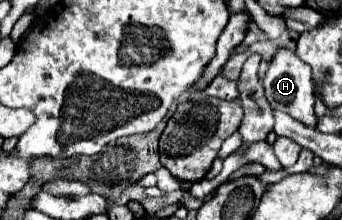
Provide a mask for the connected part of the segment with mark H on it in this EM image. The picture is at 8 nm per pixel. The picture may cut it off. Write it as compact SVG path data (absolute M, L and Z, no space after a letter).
M281 48L273 60L271 66L263 78L263 88L265 88L265 98L269 100L273 110L281 110L299 122L303 122L309 128L317 126L317 116L313 114L315 110L315 94L313 94L313 80L311 80L311 66L301 62L293 50Z

